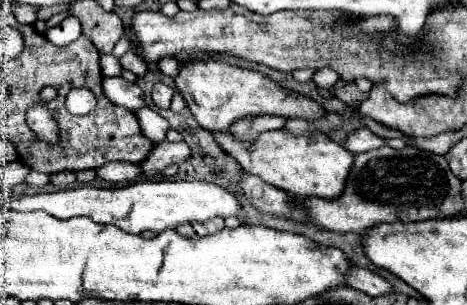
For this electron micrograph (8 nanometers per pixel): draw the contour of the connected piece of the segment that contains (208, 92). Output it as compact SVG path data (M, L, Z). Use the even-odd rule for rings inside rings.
M214 59L182 63L178 75L174 77L174 83L176 83L176 89L182 93L194 119L208 131L222 129L218 125L224 125L224 129L226 129L238 117L256 115L256 113L284 115L288 119L302 117L308 121L316 121L316 119L324 117L324 111L316 101L280 87L278 83L264 77L262 73L242 69L236 65L228 65L222 61L214 61Z

